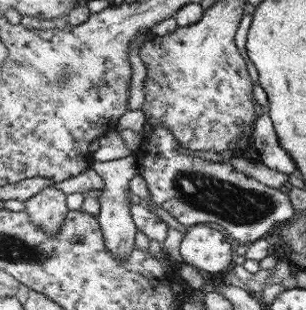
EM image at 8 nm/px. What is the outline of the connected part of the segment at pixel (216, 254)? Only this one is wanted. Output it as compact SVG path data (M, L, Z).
M196 224L188 227L180 244L180 254L184 263L211 274L219 274L219 271L223 271L227 265L231 266L231 257L236 257L231 255L231 245L225 241L225 235L221 235L212 225L207 224Z

